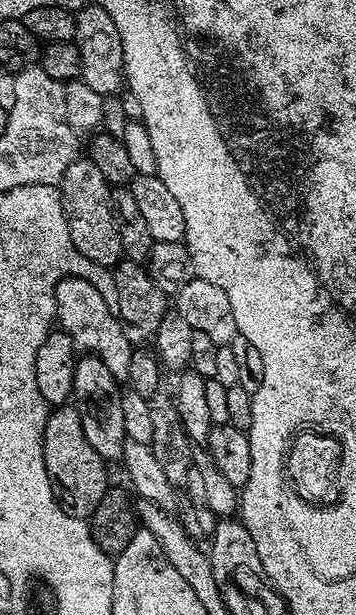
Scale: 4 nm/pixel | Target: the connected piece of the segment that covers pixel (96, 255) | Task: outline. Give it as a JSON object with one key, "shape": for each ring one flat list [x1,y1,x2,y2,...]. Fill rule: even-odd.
{"shape":[[86,155,80,156,69,163,69,167,65,167,65,175,59,180,57,188,63,197,65,219,69,223,69,235,76,251,98,265,118,265,123,257,123,244,115,222,113,189,108,185,105,175,101,175,97,163,93,163]]}

